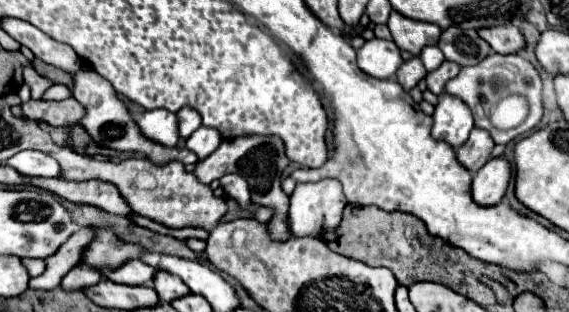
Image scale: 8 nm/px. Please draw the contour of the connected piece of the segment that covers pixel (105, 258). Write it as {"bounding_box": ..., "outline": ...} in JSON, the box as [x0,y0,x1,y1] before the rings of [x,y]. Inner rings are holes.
{"bounding_box":[81,227,153,275],"outline":[[[91,227],[95,231],[95,237],[91,243],[81,251],[81,263],[87,263],[95,267],[99,273],[105,275],[105,271],[117,269],[123,265],[123,261],[129,259],[141,259],[147,255],[153,255],[149,249],[123,241],[113,227]]]}

